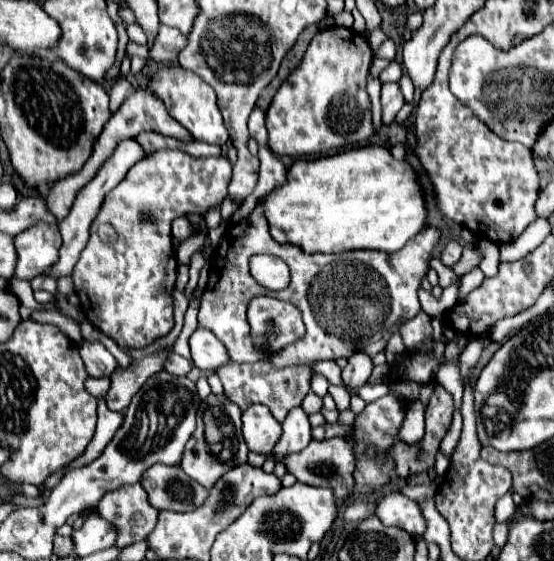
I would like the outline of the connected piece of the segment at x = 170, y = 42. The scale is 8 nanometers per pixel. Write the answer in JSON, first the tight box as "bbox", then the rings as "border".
{"bbox":[149,25,187,63],"border":[[[161,25],[159,33],[153,41],[153,47],[149,49],[149,59],[157,61],[157,63],[171,63],[177,59],[179,51],[185,47],[185,43],[187,43],[187,37],[181,31]]]}

